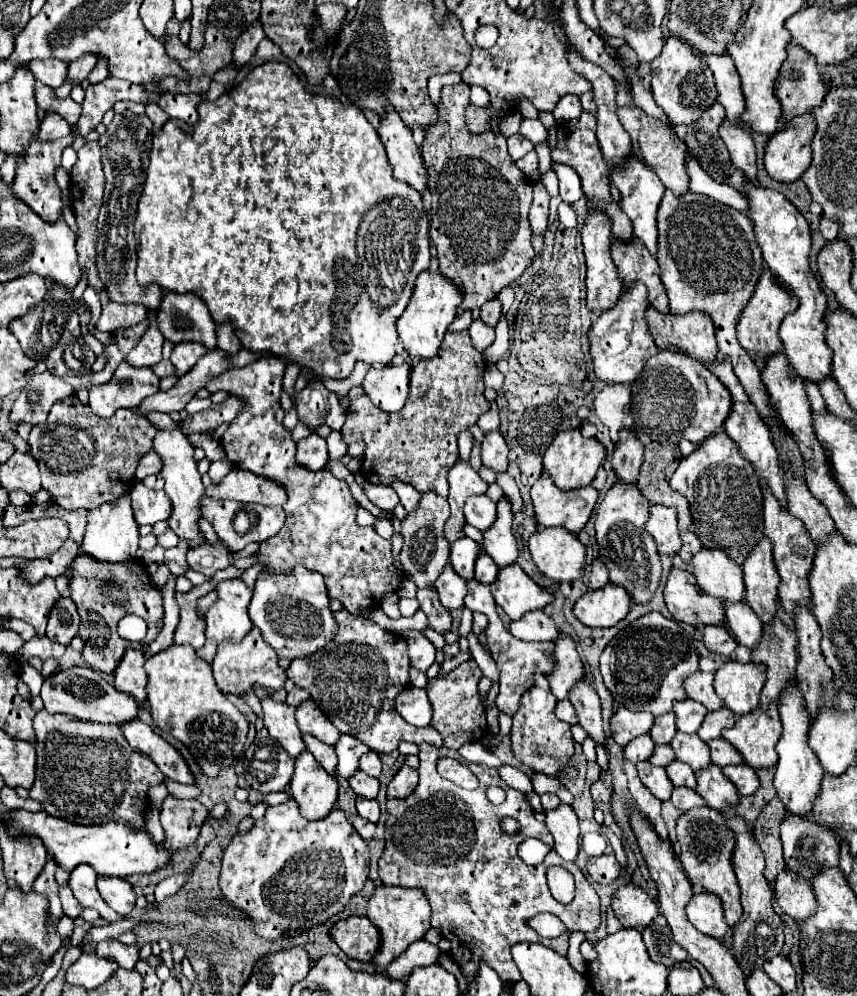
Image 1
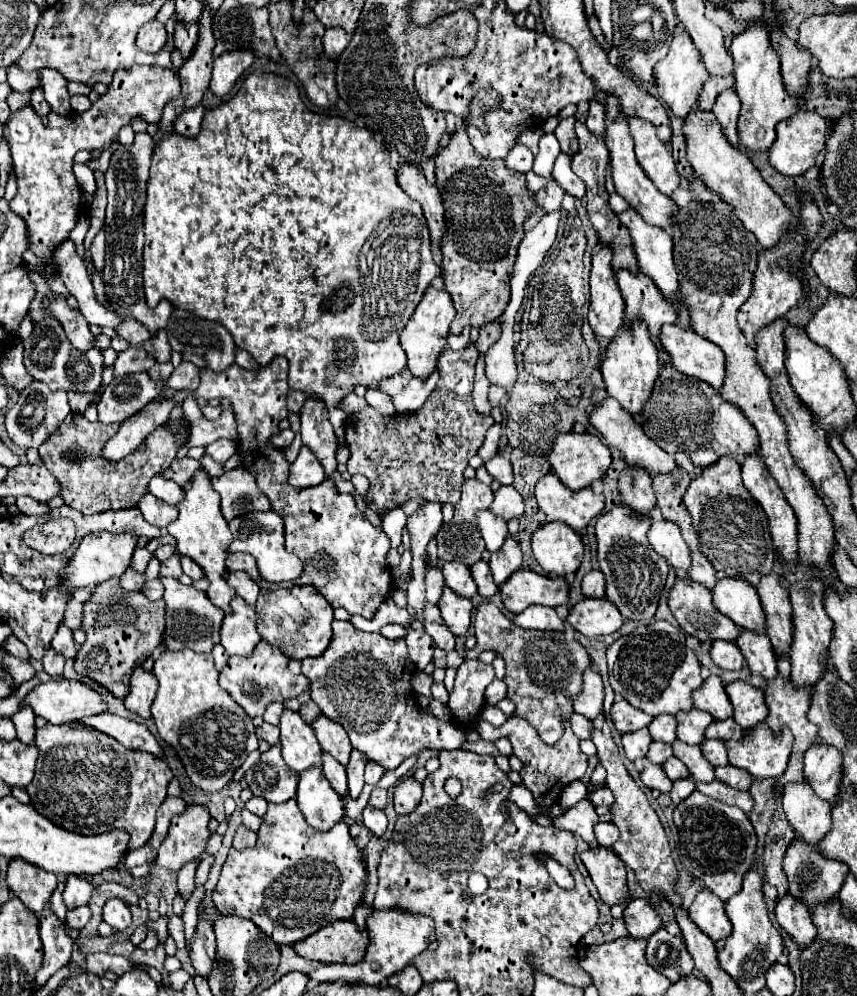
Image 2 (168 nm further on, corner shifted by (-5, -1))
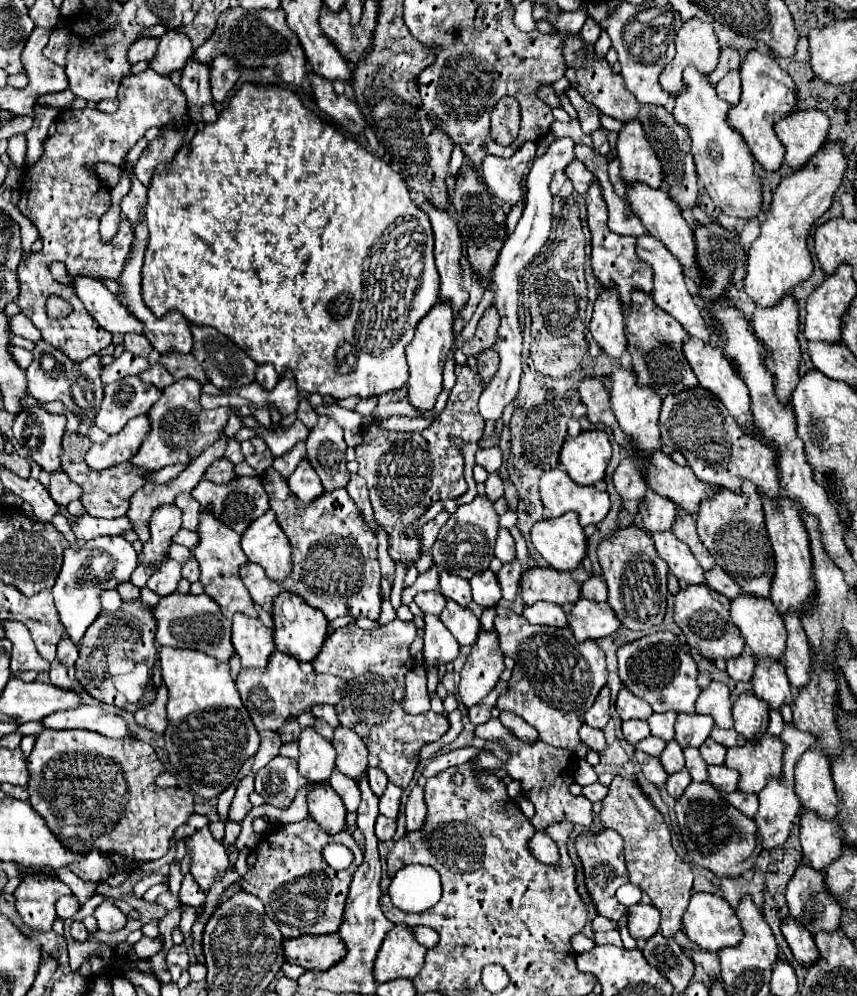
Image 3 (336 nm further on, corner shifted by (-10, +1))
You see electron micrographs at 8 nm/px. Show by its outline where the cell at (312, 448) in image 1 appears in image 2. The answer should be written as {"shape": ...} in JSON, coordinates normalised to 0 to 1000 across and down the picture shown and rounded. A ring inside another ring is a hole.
{"shape":[[[352,447],[348,461],[338,469],[336,485],[341,485],[343,489],[364,489],[376,485],[378,481],[380,475],[376,473],[376,465],[371,465],[369,457],[357,447]]]}

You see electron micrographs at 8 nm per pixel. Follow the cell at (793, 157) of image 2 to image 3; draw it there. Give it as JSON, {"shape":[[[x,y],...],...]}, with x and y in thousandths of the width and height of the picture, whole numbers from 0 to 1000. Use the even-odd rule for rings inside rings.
{"shape":[[[939,109],[925,111],[904,123],[904,134],[916,146],[916,164],[923,170],[935,170],[963,144],[967,121],[960,111]]]}

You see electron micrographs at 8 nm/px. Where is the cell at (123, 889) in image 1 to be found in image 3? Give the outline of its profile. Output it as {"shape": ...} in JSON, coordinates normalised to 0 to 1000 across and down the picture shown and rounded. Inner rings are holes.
{"shape":[[[127,905],[118,907],[109,919],[113,923],[113,935],[139,935],[148,927],[148,921]]]}

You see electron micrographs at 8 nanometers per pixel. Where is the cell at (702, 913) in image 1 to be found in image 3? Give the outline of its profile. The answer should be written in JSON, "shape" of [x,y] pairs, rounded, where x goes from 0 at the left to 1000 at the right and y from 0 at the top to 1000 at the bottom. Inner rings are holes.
{"shape":[[[811,897],[806,901],[797,917],[797,935],[806,943],[806,947],[811,947],[816,953],[832,955],[832,957],[841,955],[844,951],[858,951],[867,943],[867,933],[853,909],[844,901],[830,897]]]}

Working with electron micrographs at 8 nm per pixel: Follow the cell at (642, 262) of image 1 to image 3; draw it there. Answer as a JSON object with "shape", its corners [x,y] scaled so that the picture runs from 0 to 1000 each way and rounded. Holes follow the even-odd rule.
{"shape":[[[741,292],[736,300],[736,312],[729,318],[729,338],[732,350],[739,358],[739,370],[743,377],[743,387],[762,389],[771,401],[778,397],[792,397],[802,391],[811,391],[816,387],[809,370],[804,368],[797,356],[797,344],[804,340],[802,332],[778,314],[774,314],[757,296]]]}

